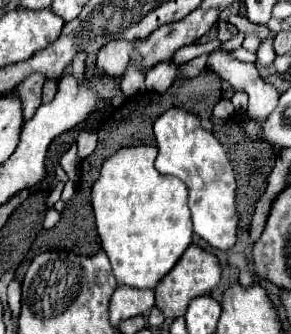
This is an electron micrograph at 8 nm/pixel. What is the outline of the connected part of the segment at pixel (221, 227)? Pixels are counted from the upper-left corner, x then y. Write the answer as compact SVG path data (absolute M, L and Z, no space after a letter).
M168 109L162 117L158 117L158 121L154 123L154 135L156 135L156 143L158 143L158 159L156 159L156 169L164 175L174 175L180 181L186 183L188 187L188 207L192 213L192 223L194 223L194 233L200 235L202 239L206 239L212 247L218 249L228 249L236 243L236 231L238 231L238 215L236 215L236 179L234 179L234 171L232 165L228 161L228 155L224 151L224 147L220 145L220 141L204 131L200 127L200 119L182 111L182 109Z

